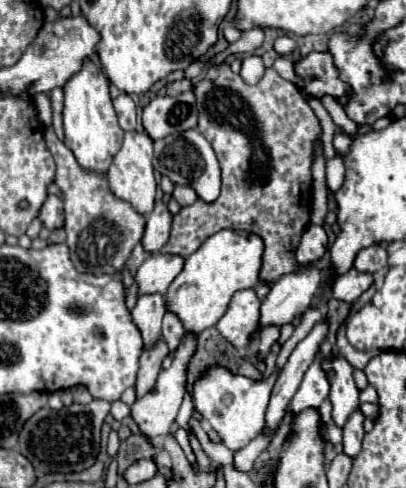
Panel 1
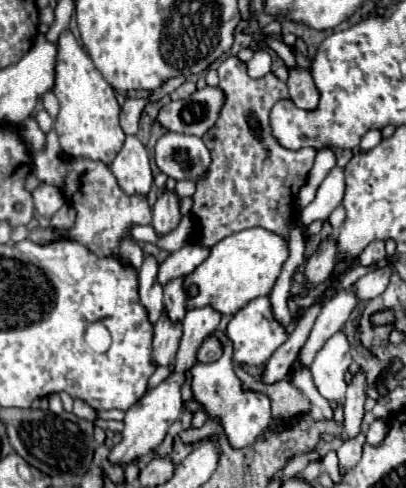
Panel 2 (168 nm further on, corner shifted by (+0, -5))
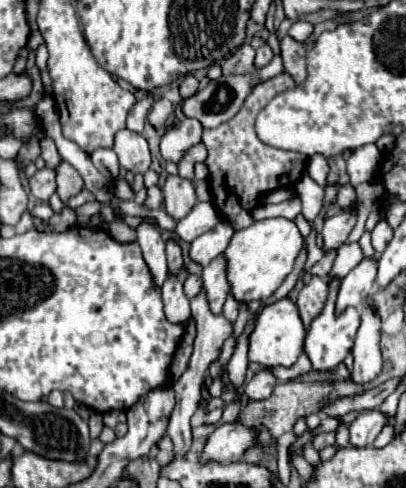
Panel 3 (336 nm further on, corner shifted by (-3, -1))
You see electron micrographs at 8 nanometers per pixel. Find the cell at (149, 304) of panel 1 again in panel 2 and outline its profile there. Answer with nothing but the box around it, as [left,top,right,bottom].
[139,256,163,324]

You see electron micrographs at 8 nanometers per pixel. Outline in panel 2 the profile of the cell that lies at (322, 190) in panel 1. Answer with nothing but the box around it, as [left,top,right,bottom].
[287,66,319,110]

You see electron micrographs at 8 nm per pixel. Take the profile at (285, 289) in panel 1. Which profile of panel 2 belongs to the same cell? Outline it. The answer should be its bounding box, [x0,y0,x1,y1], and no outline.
[305,238,339,288]

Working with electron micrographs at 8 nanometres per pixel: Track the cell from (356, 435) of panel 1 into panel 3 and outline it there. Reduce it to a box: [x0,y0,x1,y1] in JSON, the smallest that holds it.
[350,302,382,384]

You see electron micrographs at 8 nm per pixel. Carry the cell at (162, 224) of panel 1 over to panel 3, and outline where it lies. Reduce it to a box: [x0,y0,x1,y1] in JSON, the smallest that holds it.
[162,176,196,220]

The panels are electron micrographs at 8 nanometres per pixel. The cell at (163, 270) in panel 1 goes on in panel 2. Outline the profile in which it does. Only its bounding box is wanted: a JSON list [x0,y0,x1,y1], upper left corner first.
[159,242,209,286]

